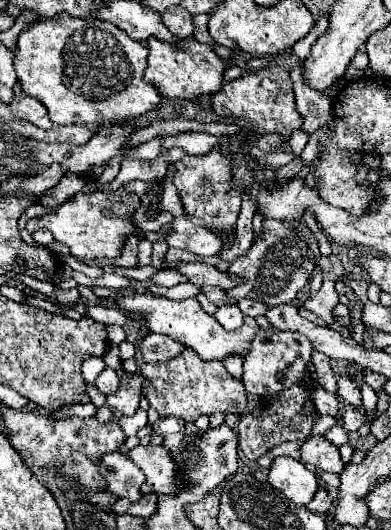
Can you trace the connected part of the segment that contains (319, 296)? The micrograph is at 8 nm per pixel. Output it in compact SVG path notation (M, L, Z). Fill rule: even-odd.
M324 280L322 288L316 294L310 294L310 298L304 302L304 308L316 312L320 318L332 324L332 310L336 304L338 304L338 292L334 288L334 281Z

